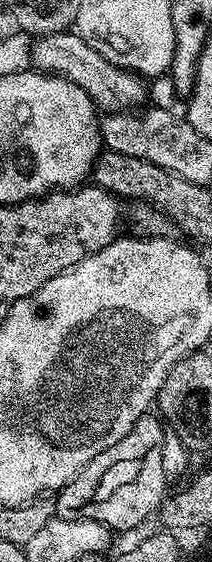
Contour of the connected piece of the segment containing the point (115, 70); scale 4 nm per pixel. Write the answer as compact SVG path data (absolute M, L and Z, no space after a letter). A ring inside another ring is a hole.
M77 32L47 33L34 40L32 47L32 68L42 73L56 73L59 77L73 81L86 89L90 95L95 95L98 102L114 101L117 104L114 106L117 107L141 107L146 104L144 103L146 82L138 74L120 69L119 66L103 59L103 55L99 55L99 51L95 51L95 47L87 44Z

